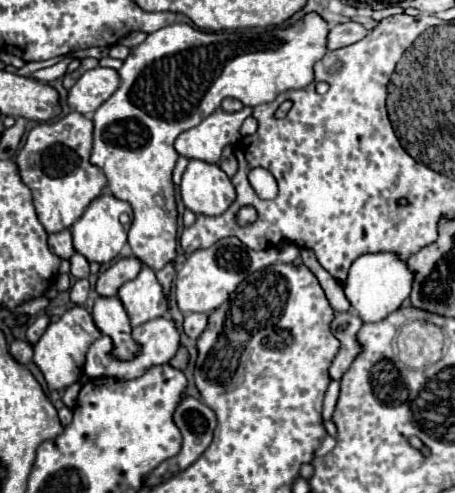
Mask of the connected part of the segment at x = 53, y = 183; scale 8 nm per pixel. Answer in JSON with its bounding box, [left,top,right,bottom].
[16,112,106,234]

